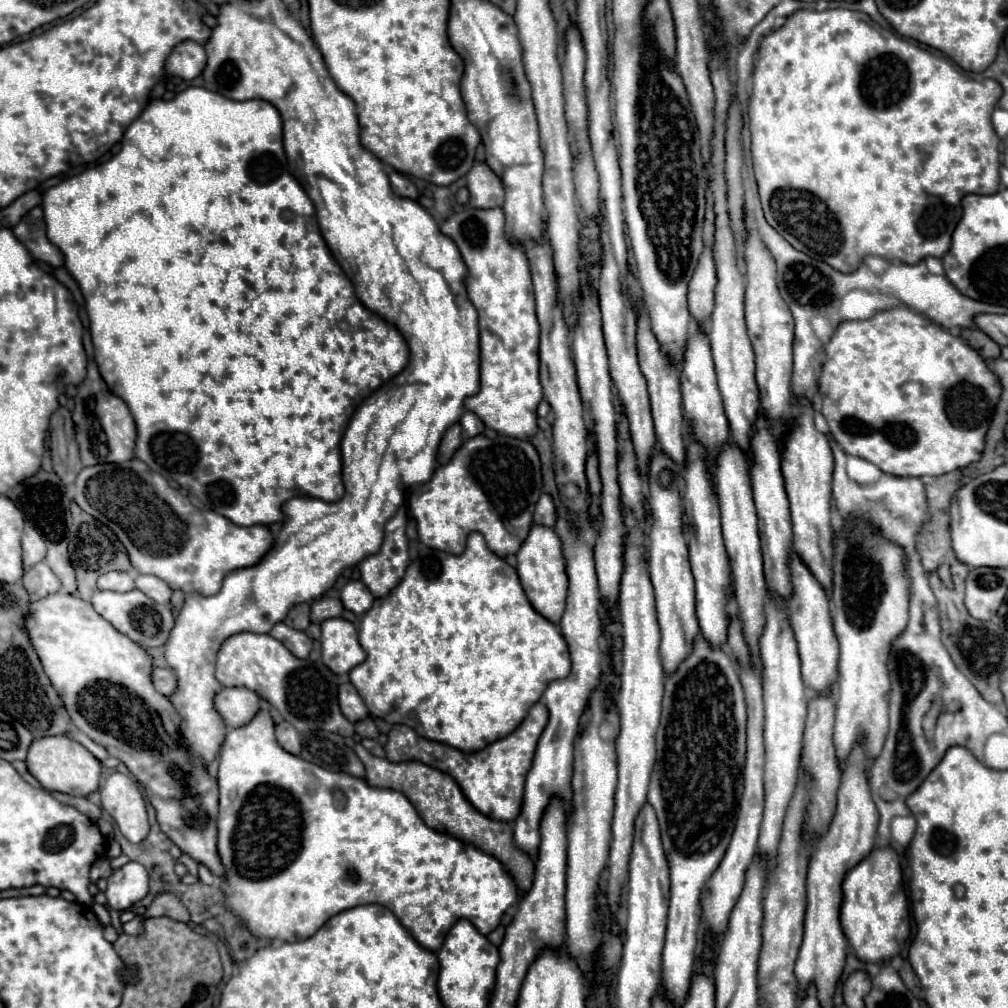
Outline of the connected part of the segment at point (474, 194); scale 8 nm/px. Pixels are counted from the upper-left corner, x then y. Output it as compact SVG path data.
M476 161L474 167L466 175L468 191L470 191L470 205L478 209L502 207L504 203L504 187L500 177L488 169L484 161Z

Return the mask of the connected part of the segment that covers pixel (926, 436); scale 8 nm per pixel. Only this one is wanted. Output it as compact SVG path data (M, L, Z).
M900 305L892 307L886 311L878 311L872 319L868 321L844 321L838 325L836 333L832 339L824 345L826 351L826 361L822 365L820 373L820 395L822 395L822 415L828 421L830 433L834 439L842 445L842 449L848 455L866 459L874 463L878 469L882 469L888 475L896 477L924 477L924 475L944 475L962 467L968 467L970 463L976 463L982 457L984 443L986 443L986 433L992 423L992 413L996 411L996 401L1000 401L1000 381L996 381L996 375L988 369L986 361L964 341L962 337L954 337L940 325L928 321L926 317L920 317L916 311Z

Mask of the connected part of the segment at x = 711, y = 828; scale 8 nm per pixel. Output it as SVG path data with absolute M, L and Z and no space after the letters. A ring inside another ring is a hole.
M700 633L696 635L696 645L692 649L692 653L678 665L676 673L666 675L664 679L664 701L662 701L662 717L660 717L660 729L656 733L656 765L652 769L652 781L650 781L650 789L648 789L648 801L652 803L652 807L656 809L658 821L660 821L660 831L662 831L662 843L664 843L664 851L670 863L670 909L668 909L668 925L666 925L666 945L664 945L664 953L662 953L662 985L668 993L670 999L676 1001L676 1007L684 1001L688 987L690 987L690 977L694 973L694 963L696 963L696 949L698 949L698 933L700 933L700 923L702 923L702 897L704 897L704 889L708 885L708 877L712 877L712 873L716 871L716 865L720 865L726 849L728 849L728 841L732 839L734 833L734 823L736 823L736 813L738 813L738 803L742 797L742 769L744 769L744 757L746 757L746 703L744 703L744 693L742 693L742 685L738 679L738 671L734 661L730 659L730 655L724 649L712 649L712 645L708 645L708 641L704 641L704 637L700 637Z

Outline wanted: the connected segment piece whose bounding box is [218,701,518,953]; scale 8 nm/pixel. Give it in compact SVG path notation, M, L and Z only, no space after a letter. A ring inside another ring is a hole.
M262 701L260 713L252 717L248 725L242 725L240 729L228 729L226 739L222 743L220 751L220 767L218 767L218 787L220 787L220 817L218 817L218 853L222 857L222 863L226 867L226 879L224 879L224 893L228 899L228 907L242 917L244 925L258 937L268 937L268 939L282 939L282 941L298 941L304 937L312 937L326 921L328 917L334 917L336 913L344 909L352 909L356 905L368 905L368 903L380 903L390 907L400 923L414 935L414 939L428 951L438 951L440 945L444 943L444 937L448 929L452 929L454 921L458 919L468 919L472 925L482 933L488 935L492 929L498 927L502 915L506 913L508 907L512 907L518 901L518 887L508 877L508 869L496 861L496 857L476 849L476 845L464 843L448 833L440 833L430 829L420 815L416 813L414 805L398 791L392 789L380 789L380 787L370 787L364 779L352 777L350 773L332 773L324 767L312 765L304 761L298 755L292 755L284 749L280 749L276 737L274 737L274 721L270 717L268 703Z

